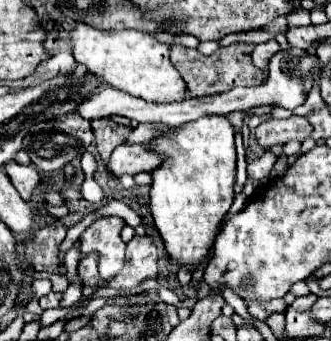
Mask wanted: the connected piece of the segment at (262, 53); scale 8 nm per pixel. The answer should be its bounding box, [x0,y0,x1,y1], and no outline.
[253,39,281,71]

